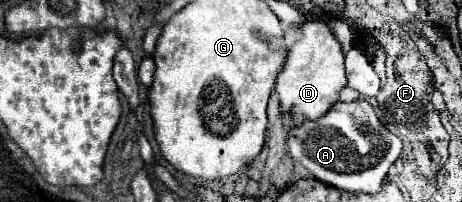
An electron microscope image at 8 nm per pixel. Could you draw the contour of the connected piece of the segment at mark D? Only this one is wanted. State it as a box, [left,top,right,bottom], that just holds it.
[275,22,347,122]

